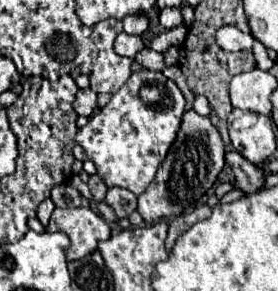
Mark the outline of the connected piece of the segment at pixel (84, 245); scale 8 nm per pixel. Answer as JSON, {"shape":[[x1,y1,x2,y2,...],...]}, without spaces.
{"shape":[[78,207,78,209,54,209,46,228,51,233,62,231,70,239,70,247,66,251,68,261,84,259,86,255,94,253,98,241,110,237,108,223,94,213,92,209]]}

